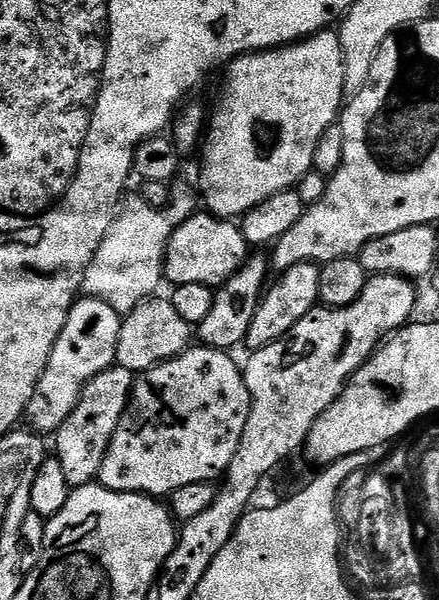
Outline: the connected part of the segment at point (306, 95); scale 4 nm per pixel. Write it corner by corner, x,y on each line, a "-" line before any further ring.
326,29
317,32
316,35
310,35
307,39
302,39
300,43
290,43
287,47
274,47
272,51
255,51
248,55
241,55
229,64
227,74
229,74
229,80
225,83
225,92
222,93
217,108
211,111
211,118
207,123
207,134
203,139
204,147
206,146
205,152
203,152
204,147
200,152
200,155
202,155
199,199
208,214
216,215
218,219
237,221
246,215
248,211
254,211
263,201
275,197
275,193
294,190
297,184
303,181
303,177
313,170
315,145
319,145
319,137
323,137
323,133
327,133
327,129
338,122
343,110
343,100
345,99
343,53
339,45
337,31

